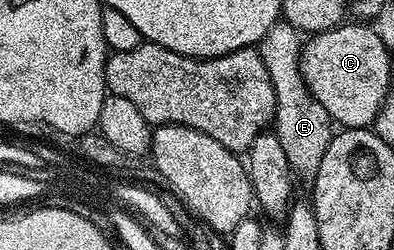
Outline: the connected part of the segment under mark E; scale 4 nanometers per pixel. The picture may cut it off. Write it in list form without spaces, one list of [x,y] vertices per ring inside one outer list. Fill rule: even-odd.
[[[279,19],[268,29],[256,48],[264,67],[272,81],[273,94],[276,95],[276,107],[272,122],[274,132],[280,139],[284,155],[288,158],[291,172],[297,178],[312,181],[318,172],[320,162],[334,134],[330,116],[320,103],[315,101],[303,83],[301,73],[302,37],[297,29],[288,22]]]

